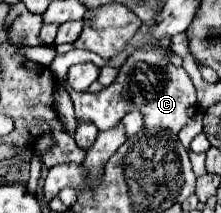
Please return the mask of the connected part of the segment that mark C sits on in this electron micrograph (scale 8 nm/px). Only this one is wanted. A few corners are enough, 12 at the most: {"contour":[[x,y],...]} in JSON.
{"contour":[[159,47],[137,49],[99,93],[67,87],[99,131],[129,111],[173,135],[197,113],[195,87]]}

